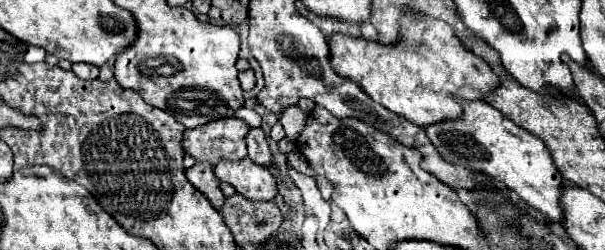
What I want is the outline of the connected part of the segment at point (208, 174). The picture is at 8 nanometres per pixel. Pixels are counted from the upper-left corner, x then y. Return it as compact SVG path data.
M196 163L194 167L190 167L186 171L186 177L214 205L214 209L220 211L220 207L222 207L226 197L218 187L220 183L218 183L218 179L214 175L214 169L210 165L206 165L206 163Z

